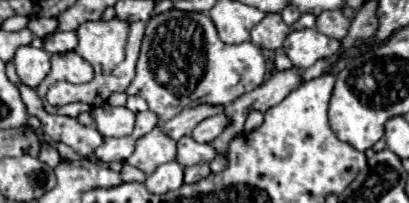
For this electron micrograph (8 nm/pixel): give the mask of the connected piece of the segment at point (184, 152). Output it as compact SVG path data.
M184 136L178 140L176 162L182 166L194 166L194 164L210 162L214 156L216 156L216 150L210 144L200 144L190 136Z

